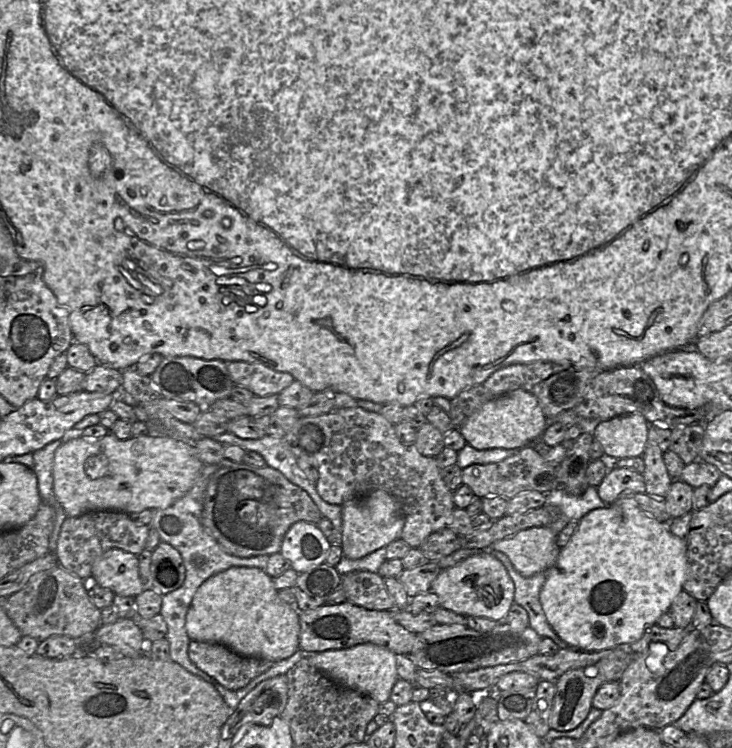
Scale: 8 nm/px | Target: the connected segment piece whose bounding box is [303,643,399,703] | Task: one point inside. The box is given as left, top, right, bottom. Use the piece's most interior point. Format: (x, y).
(368, 668)

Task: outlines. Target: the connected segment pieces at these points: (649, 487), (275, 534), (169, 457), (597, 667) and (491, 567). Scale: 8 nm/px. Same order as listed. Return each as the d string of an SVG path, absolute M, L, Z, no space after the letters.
M647 444L643 455L645 493L655 498L664 499L674 480L669 475L659 447Z
M245 463L220 467L210 476L201 514L206 532L227 553L241 558L278 553L286 532L294 523L306 521L318 524L321 518L322 514L309 494L291 483L280 471L269 466L256 467Z
M109 431L99 439L81 436L57 448L53 490L68 517L97 510L132 514L145 509L166 509L192 488L203 466L195 443L149 435L119 440Z
M635 653L625 657L602 659L586 668L569 670L556 680L556 693L549 717L549 727L557 731L570 731L577 728L588 716L592 709L592 700L598 688L607 682L619 682L630 663L634 660Z
M482 551L456 565L442 569L430 591L439 599L439 606L463 616L485 617L501 622L514 603L515 586L505 566L491 551Z

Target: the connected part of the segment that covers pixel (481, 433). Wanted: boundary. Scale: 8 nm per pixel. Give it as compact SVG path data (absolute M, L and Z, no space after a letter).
M516 389L484 404L458 430L465 438L466 443L477 450L521 449L541 440L546 427L547 418L543 414L538 399L530 392Z

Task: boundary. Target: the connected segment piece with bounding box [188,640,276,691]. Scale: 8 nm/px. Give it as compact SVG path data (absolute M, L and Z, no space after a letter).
M193 640L189 643L188 656L197 668L233 691L245 687L276 663L241 656L222 644Z

